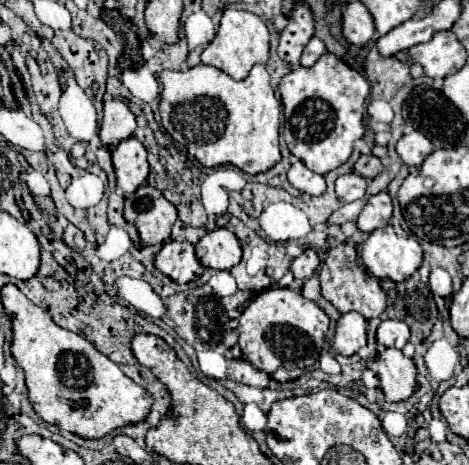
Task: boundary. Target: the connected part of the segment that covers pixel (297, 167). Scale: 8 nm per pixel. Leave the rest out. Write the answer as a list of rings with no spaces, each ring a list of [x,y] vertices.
[[[295,162],[289,168],[287,178],[289,178],[291,186],[297,188],[299,192],[305,192],[311,196],[321,196],[325,192],[325,178],[321,174],[311,172],[303,162]]]

